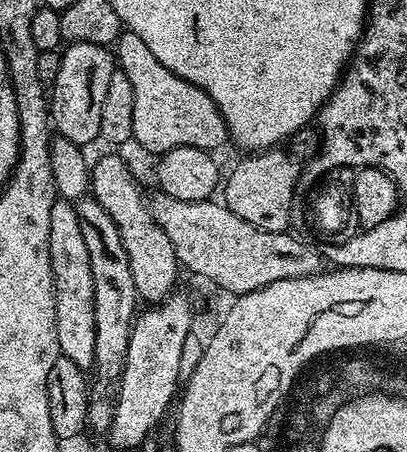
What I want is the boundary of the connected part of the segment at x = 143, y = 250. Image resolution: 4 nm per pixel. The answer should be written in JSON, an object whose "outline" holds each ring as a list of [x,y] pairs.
{"outline":[[[103,155],[92,162],[89,167],[89,191],[96,201],[113,217],[113,225],[117,225],[117,233],[121,233],[121,245],[125,245],[125,253],[129,257],[129,269],[133,272],[133,285],[136,296],[144,299],[144,304],[154,305],[172,294],[176,288],[175,278],[181,272],[181,264],[177,253],[173,253],[173,244],[165,237],[165,229],[157,225],[151,216],[148,200],[143,200],[143,191],[135,180],[133,172],[119,155]]]}

